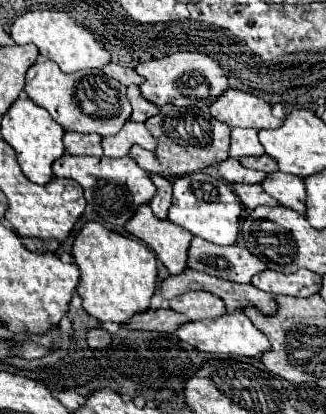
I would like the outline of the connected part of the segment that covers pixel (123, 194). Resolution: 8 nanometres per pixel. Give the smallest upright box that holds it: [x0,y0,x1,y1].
[53,157,155,235]

